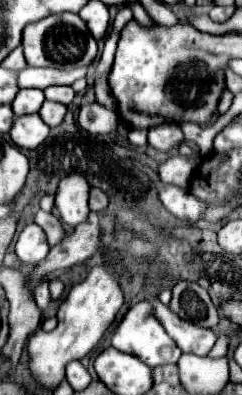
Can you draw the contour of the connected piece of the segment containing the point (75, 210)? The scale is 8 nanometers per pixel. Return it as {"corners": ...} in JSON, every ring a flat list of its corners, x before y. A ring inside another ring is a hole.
{"corners":[[67,176,59,182,55,194,55,208,61,222,67,226,77,226,89,216,89,184,83,176]]}

